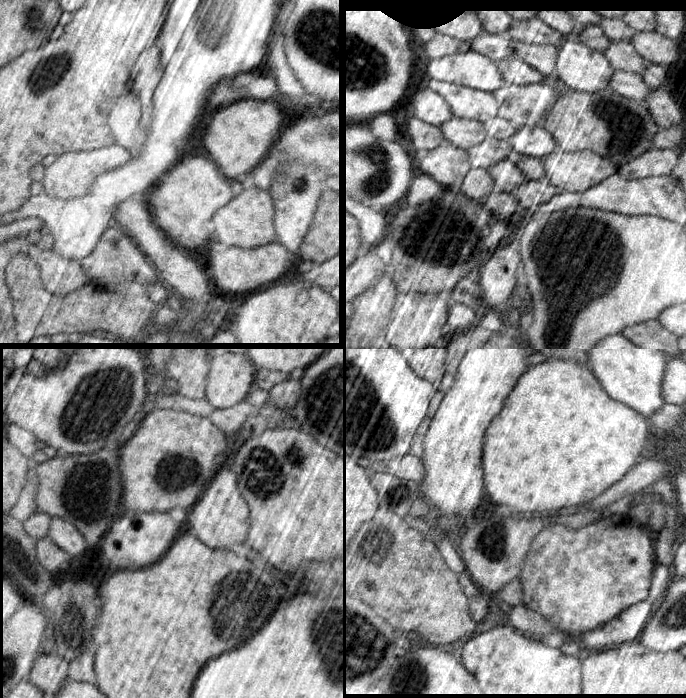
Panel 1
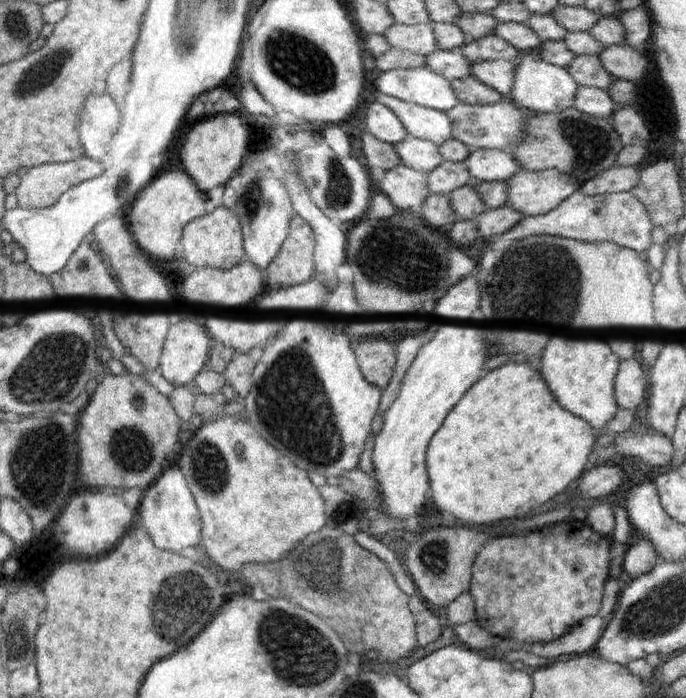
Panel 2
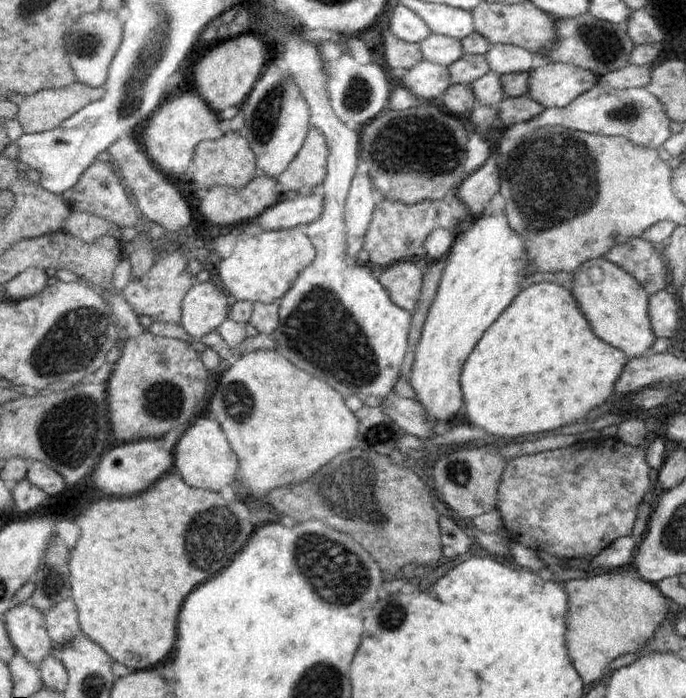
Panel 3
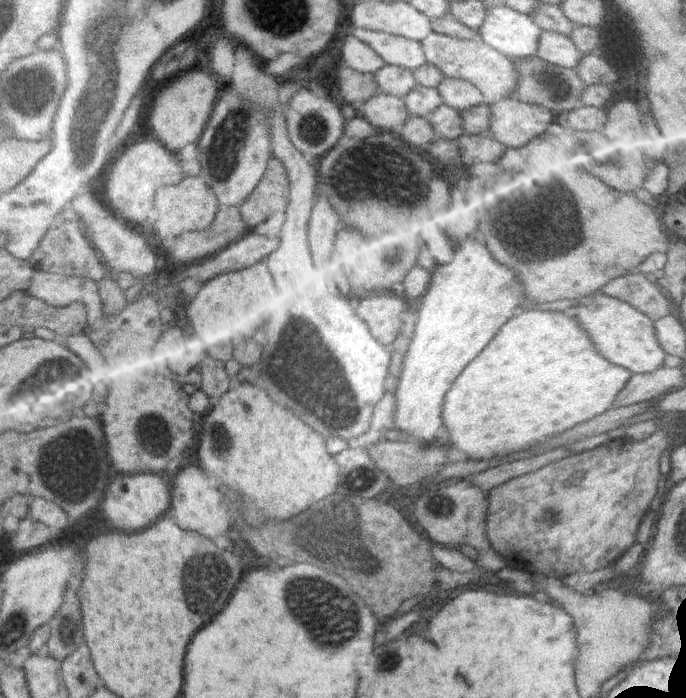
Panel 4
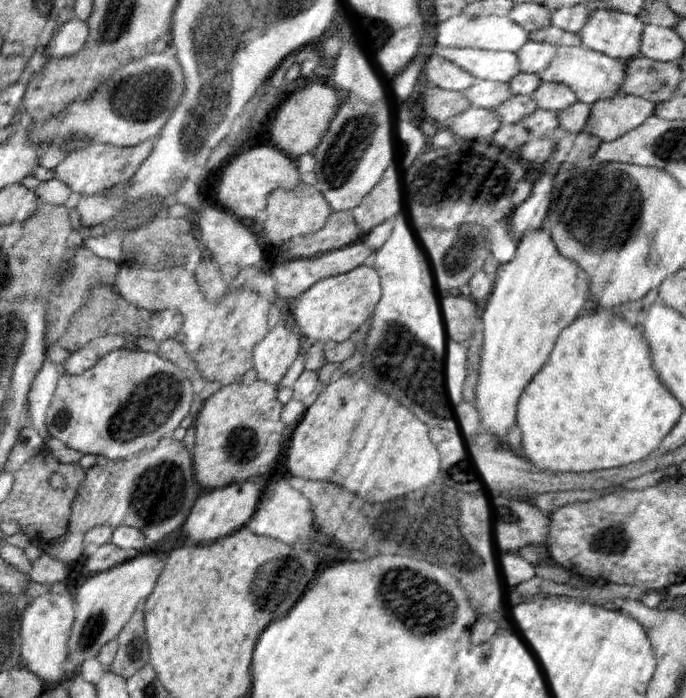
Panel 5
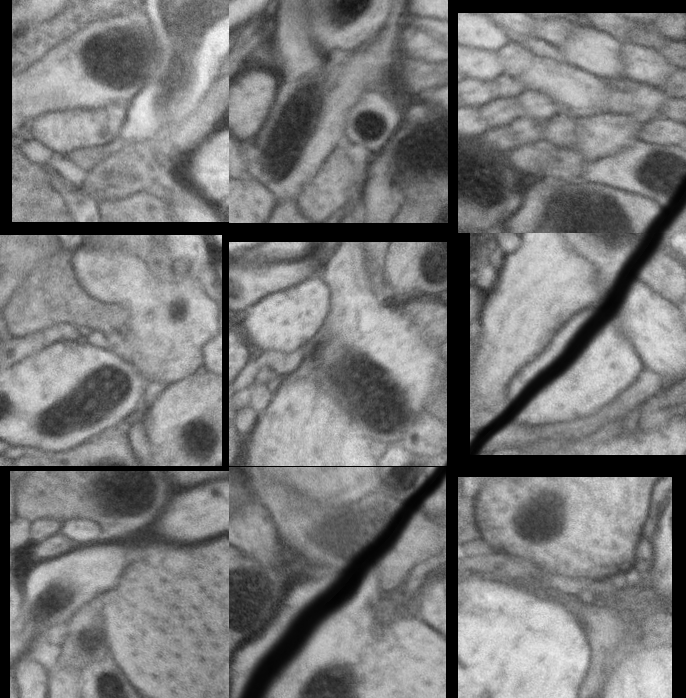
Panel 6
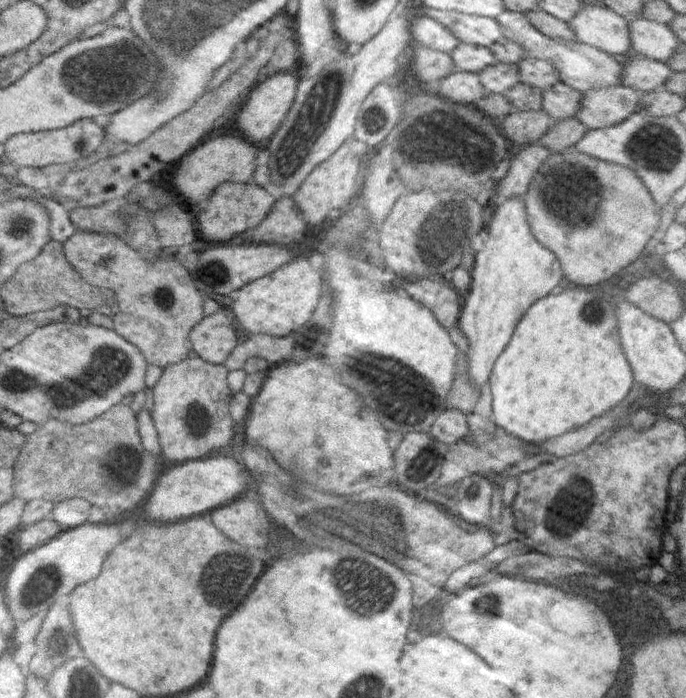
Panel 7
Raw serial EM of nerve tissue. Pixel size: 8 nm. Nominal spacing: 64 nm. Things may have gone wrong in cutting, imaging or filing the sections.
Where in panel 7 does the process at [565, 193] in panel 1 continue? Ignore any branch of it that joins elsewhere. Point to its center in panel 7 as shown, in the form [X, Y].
[655, 147]

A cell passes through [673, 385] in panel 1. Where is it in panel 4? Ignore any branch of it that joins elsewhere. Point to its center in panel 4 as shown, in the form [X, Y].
[673, 337]

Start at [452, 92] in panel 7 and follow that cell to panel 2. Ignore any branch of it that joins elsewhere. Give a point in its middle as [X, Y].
[405, 189]

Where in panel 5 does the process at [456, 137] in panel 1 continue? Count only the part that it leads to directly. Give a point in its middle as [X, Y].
[486, 94]

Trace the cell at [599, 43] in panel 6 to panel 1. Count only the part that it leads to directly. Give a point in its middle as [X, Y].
[580, 67]

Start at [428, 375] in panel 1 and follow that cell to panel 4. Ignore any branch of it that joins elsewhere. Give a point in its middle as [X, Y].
[383, 314]

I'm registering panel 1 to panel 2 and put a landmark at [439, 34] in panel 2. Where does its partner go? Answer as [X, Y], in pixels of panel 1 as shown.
[492, 18]

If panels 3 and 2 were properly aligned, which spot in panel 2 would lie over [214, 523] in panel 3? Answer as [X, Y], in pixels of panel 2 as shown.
[182, 591]

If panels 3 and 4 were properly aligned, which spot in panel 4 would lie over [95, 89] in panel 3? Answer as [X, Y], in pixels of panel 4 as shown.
[44, 145]

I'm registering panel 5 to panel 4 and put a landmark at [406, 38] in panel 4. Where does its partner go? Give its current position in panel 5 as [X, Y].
[495, 54]

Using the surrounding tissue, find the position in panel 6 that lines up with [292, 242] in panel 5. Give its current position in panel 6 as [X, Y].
[237, 253]

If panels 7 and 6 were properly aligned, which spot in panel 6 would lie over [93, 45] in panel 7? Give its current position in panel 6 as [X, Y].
[114, 24]

